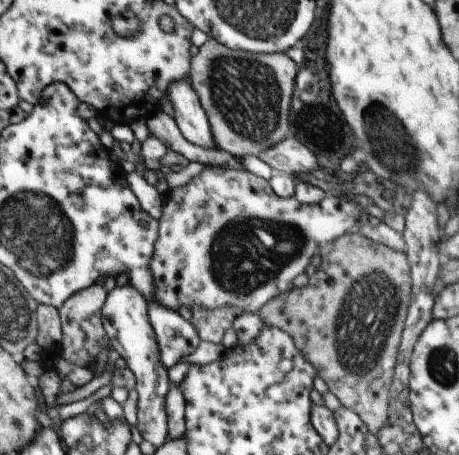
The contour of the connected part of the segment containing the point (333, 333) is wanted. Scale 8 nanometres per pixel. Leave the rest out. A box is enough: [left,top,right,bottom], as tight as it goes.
[256,233,410,435]

